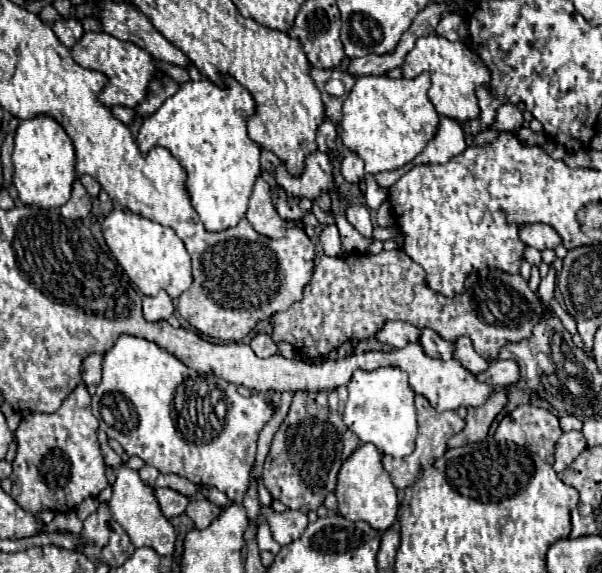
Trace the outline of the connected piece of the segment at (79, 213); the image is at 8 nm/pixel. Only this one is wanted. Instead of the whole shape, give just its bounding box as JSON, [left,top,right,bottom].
[60,180,92,220]

